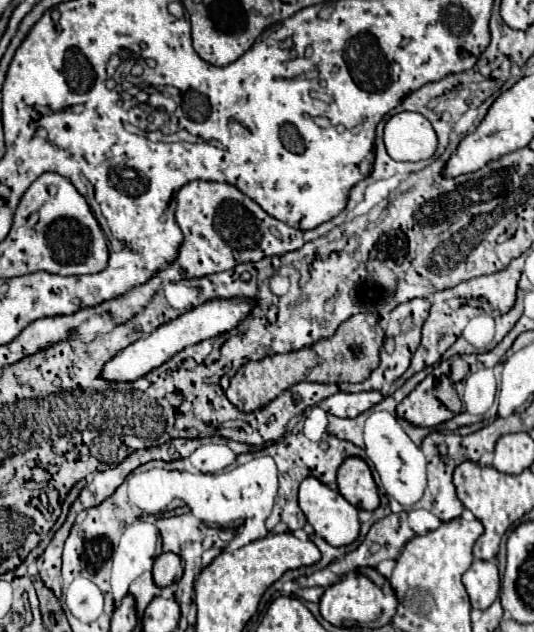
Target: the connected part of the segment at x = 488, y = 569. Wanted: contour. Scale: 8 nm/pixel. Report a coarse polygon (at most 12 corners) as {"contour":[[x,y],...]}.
{"contour":[[475,560],[463,574],[471,608],[499,596],[495,562]]}

